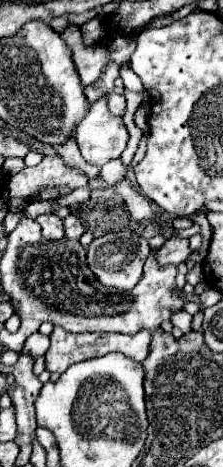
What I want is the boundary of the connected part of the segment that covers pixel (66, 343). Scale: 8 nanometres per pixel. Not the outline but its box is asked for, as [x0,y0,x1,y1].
[45,327,151,373]

